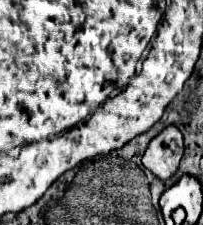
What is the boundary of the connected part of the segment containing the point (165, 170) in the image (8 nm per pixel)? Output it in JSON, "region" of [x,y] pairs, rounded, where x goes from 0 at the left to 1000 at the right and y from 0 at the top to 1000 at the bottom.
{"region":[[[818,560],[768,613],[739,622],[700,693],[700,729],[759,782],[828,800],[867,773],[897,684],[906,684],[897,587],[867,560]]]}

